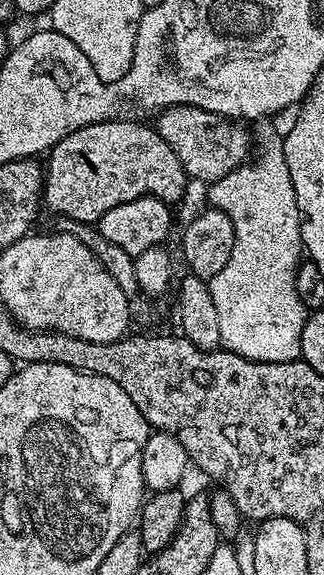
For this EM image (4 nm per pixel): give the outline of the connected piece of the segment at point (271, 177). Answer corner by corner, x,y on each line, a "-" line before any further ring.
262,120
257,123
258,126
258,155
251,157
249,160
237,166
228,176
220,180
209,183
210,190
209,205
215,210
224,212
232,220
234,229
234,243
232,244
232,256
228,256
228,264
216,272
214,278
209,279
210,291
212,292
212,301
216,304
216,313
220,319
220,336
222,337
222,346
231,350
234,354
244,356
253,362
293,362
301,355
302,352
302,329
308,317
308,311
300,296
296,292
296,271
298,263
303,261
304,247
302,245
302,214
298,211
296,204
296,192
292,188
292,176
288,176
288,160
284,160
282,151
282,138
280,134
274,131
274,126
270,120

